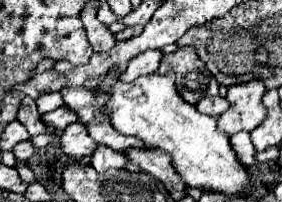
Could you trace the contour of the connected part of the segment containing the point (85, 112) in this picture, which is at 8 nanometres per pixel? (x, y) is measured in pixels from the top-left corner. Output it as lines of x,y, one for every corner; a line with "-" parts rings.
67,87
61,91
65,105
69,105
81,119
81,123
85,123
85,127
89,129
89,135
99,143
99,145
107,145
113,151
127,151
127,149
147,149
145,143
141,143
137,137
127,137
121,135
117,129
111,127
109,123
109,115
105,115
105,111
101,111
101,103
105,103
105,99
97,99
97,89
91,87

